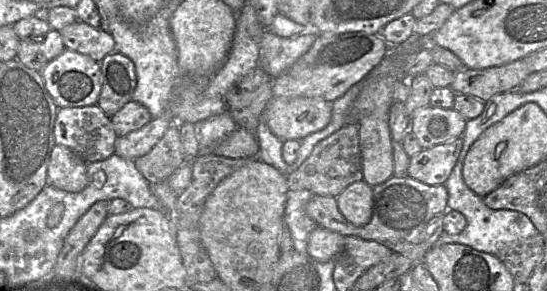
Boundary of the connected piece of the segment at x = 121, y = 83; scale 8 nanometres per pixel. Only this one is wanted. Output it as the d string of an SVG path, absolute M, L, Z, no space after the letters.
M118 51L107 55L100 67L101 94L97 105L112 117L132 101L137 85L136 70L133 62Z

